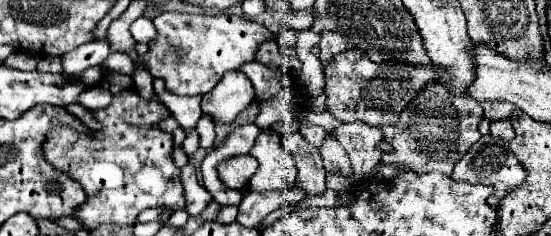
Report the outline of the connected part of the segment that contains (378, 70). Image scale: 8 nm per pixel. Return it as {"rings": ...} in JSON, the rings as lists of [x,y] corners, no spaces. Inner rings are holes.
{"rings":[[[347,49],[339,57],[325,67],[325,93],[327,93],[327,107],[333,115],[343,119],[343,123],[351,121],[365,121],[369,125],[389,125],[395,123],[395,113],[403,111],[407,103],[417,95],[423,85],[435,81],[437,77],[429,69],[407,67],[399,63],[383,63],[375,65],[363,53],[355,49]]]}

